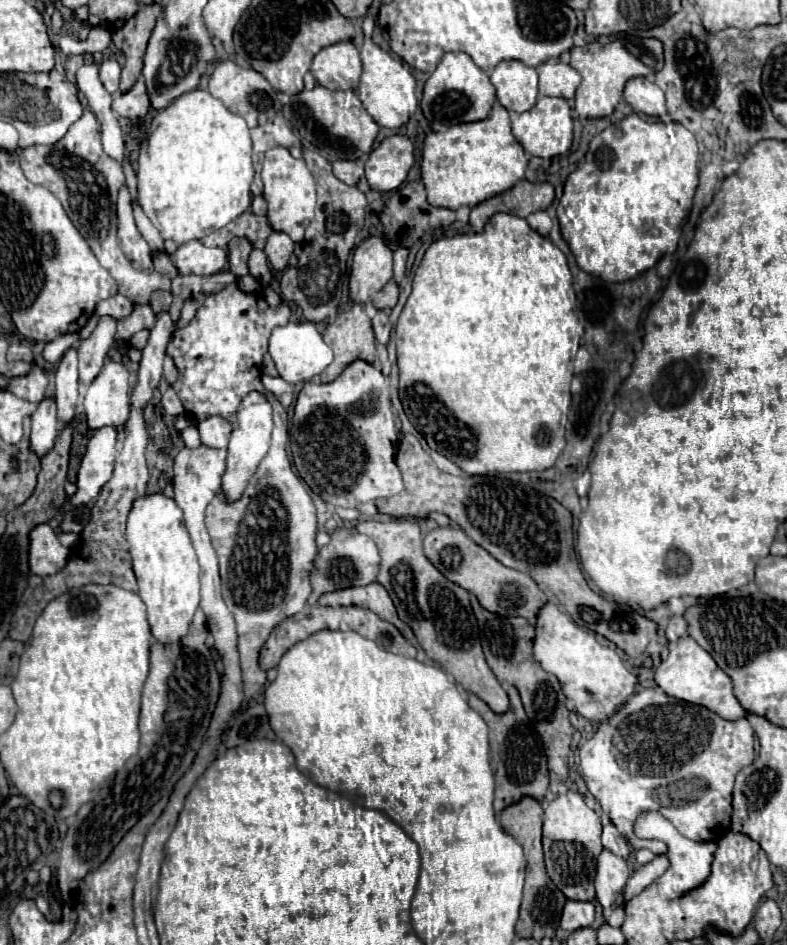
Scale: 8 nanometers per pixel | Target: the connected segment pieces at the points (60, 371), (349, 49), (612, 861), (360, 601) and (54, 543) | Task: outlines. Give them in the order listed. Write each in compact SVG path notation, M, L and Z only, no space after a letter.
M70 348L56 368L56 404L62 424L68 424L76 416L78 404L78 358L76 350Z
M352 42L322 48L310 66L316 82L328 90L356 90L362 74L360 54Z
M602 850L602 854L596 860L594 888L596 888L596 900L602 904L606 918L616 908L628 876L630 876L630 870L626 860L612 854L610 850Z
M372 582L368 586L360 586L360 588L346 588L346 590L340 590L340 592L324 594L324 596L320 596L318 604L320 606L360 606L360 608L368 608L368 610L376 612L382 620L392 622L408 642L418 646L412 630L398 618L396 608L394 608L392 598L388 596L386 588L378 582Z
M40 524L30 536L30 570L38 576L60 572L70 556L70 548L62 546L56 532L48 524Z

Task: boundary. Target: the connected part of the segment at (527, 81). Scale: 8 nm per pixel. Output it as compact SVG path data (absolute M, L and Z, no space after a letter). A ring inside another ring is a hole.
M518 60L500 62L490 82L496 88L498 102L510 112L526 112L538 100L538 74L536 68L528 68Z

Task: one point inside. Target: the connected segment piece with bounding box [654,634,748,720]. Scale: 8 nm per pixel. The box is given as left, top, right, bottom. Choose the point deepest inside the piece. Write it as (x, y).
(689, 673)

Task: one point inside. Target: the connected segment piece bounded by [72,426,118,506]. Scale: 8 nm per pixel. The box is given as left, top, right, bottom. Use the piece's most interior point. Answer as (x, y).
(96, 469)

